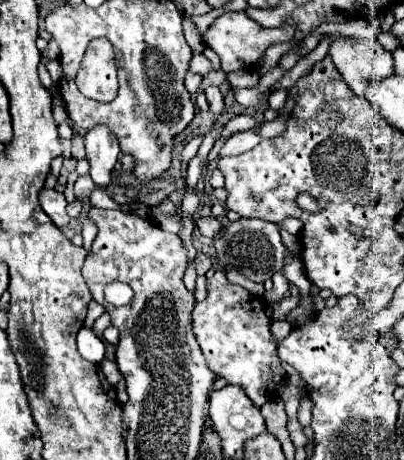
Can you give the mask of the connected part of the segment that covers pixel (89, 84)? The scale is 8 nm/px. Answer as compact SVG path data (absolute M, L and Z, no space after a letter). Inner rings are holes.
M90 41L76 81L78 89L82 89L82 93L90 99L112 101L118 95L118 67L110 41Z

